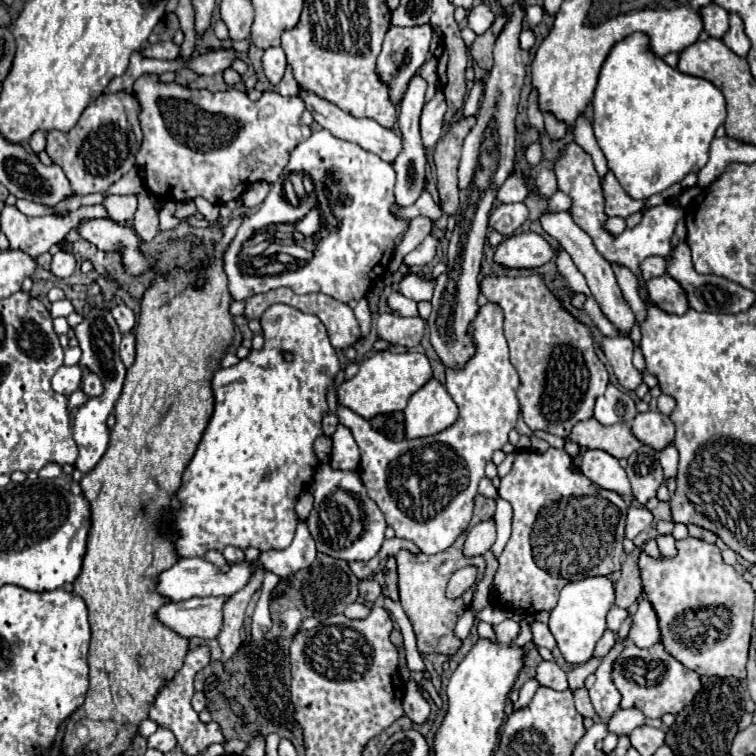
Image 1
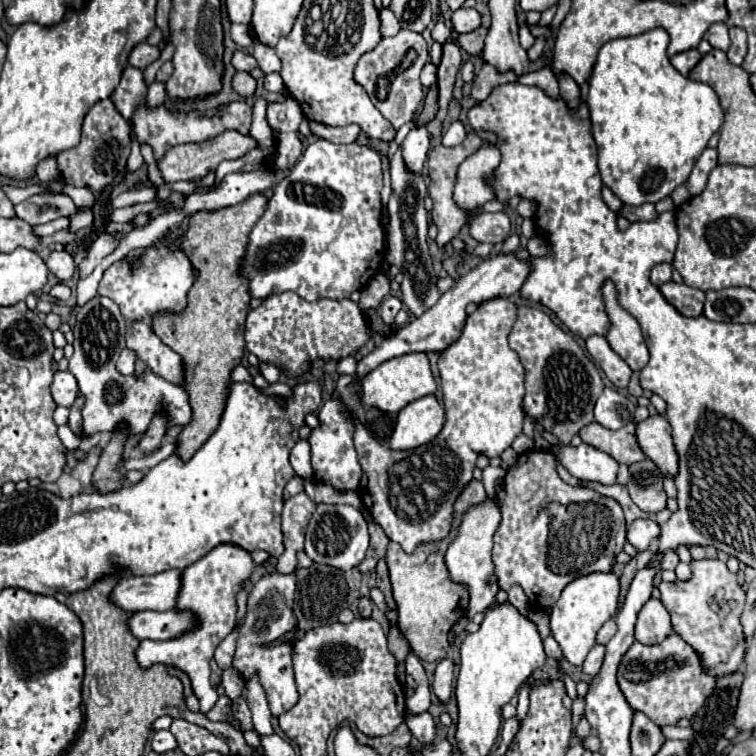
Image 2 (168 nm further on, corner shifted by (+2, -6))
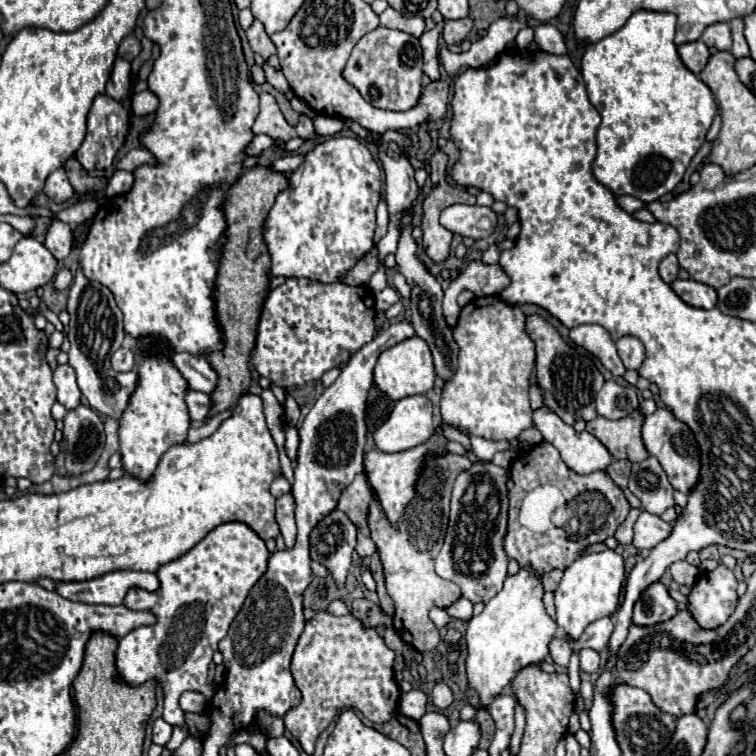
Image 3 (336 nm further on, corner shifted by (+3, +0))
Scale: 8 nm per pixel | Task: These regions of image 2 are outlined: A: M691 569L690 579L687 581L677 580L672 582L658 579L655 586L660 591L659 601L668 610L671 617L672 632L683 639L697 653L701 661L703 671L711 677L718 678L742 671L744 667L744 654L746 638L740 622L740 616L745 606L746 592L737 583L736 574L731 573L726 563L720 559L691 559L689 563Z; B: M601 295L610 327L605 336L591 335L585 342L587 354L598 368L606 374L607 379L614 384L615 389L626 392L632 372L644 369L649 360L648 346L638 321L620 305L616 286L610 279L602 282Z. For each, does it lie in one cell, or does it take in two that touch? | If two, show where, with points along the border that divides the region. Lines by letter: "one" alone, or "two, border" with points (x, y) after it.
A: one
B: two, border (605, 336), (604, 338), (609, 346), (632, 371)

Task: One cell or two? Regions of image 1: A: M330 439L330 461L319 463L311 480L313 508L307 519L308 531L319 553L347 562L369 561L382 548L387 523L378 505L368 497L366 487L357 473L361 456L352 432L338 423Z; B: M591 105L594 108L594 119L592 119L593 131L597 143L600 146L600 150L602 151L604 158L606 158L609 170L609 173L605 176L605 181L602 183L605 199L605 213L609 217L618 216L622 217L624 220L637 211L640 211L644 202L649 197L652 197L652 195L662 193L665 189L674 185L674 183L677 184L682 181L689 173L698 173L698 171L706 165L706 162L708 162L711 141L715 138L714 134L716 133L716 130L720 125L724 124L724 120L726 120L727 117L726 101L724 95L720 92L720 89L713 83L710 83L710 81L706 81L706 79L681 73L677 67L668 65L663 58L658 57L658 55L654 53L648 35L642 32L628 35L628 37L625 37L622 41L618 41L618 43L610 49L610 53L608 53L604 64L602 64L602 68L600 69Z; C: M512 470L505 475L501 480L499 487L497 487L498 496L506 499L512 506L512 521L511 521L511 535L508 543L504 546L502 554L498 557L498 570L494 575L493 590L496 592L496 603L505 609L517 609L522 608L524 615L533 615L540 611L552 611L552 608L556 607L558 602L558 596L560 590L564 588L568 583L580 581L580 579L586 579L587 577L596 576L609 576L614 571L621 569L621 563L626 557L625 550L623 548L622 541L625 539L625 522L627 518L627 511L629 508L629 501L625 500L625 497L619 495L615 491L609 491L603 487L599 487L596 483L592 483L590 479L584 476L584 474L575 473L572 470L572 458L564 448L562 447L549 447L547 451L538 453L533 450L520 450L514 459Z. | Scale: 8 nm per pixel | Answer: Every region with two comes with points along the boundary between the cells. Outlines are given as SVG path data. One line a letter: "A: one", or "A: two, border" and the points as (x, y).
A: two, border (329, 463), (331, 468), (354, 470), (356, 472)
B: two, border (609, 172), (615, 176), (617, 182), (628, 194), (643, 202)
C: one

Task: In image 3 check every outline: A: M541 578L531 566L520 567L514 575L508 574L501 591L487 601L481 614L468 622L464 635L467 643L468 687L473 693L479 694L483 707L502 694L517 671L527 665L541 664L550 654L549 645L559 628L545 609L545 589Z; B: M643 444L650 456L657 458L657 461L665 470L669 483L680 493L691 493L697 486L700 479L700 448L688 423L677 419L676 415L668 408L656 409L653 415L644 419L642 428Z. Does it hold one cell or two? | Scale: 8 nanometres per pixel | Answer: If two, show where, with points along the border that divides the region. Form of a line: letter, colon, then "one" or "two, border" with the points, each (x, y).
A: one
B: one

